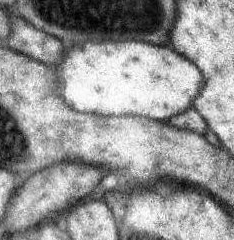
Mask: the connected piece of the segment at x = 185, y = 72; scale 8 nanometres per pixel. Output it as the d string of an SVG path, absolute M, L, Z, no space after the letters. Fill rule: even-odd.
M130 40L86 42L65 49L65 56L56 68L56 73L59 94L76 111L99 116L140 116L161 122L168 122L170 118L183 114L204 87L202 73L194 67L194 63L178 55L172 47Z

